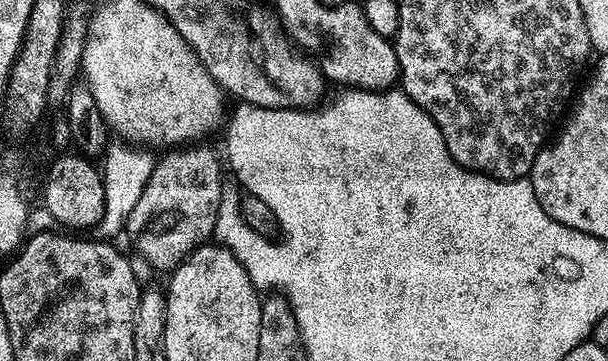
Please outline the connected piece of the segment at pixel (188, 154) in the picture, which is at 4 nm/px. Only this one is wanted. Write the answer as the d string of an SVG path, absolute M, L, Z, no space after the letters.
M204 143L169 148L165 152L168 154L153 164L150 179L146 187L142 187L142 196L128 216L126 228L132 236L135 252L144 256L156 269L175 269L197 245L205 244L215 231L220 196L226 186L225 170L221 154L216 154L208 145L200 144Z

